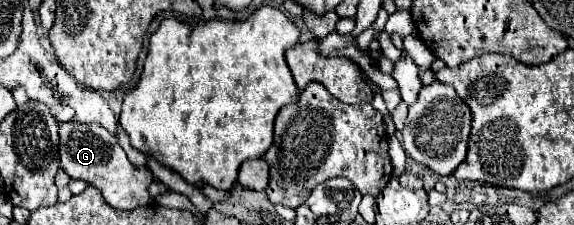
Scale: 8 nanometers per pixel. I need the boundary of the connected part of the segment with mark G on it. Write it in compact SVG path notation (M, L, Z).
M61 123L61 169L65 169L71 179L85 179L95 185L105 201L117 209L135 209L149 203L147 187L153 183L153 173L147 167L137 169L119 147L115 135L97 123Z

